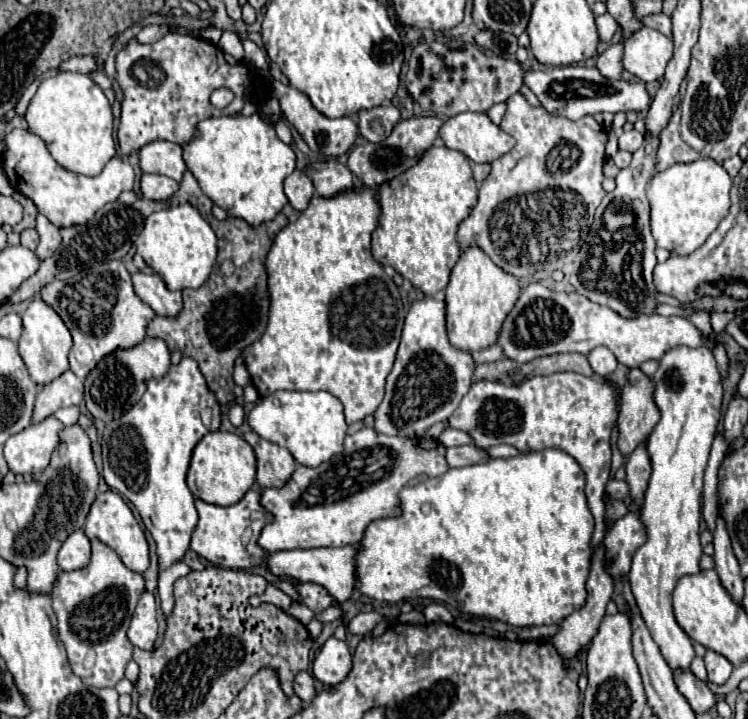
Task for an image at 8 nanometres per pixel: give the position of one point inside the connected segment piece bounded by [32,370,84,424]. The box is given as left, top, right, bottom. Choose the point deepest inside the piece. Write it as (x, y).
(67, 390)

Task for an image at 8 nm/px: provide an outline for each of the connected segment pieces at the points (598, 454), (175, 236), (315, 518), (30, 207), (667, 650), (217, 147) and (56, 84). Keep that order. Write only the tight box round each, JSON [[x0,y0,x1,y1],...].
[[448,372,618,546],[134,204,216,290],[258,428,448,552],[12,194,36,232],[630,346,722,670],[184,114,296,228],[26,72,116,176]]

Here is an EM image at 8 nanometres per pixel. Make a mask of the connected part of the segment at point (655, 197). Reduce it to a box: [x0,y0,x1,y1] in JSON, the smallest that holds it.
[648,158,732,256]

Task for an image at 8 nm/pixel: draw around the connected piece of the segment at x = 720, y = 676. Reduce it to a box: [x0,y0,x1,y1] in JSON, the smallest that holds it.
[704,650,732,684]

